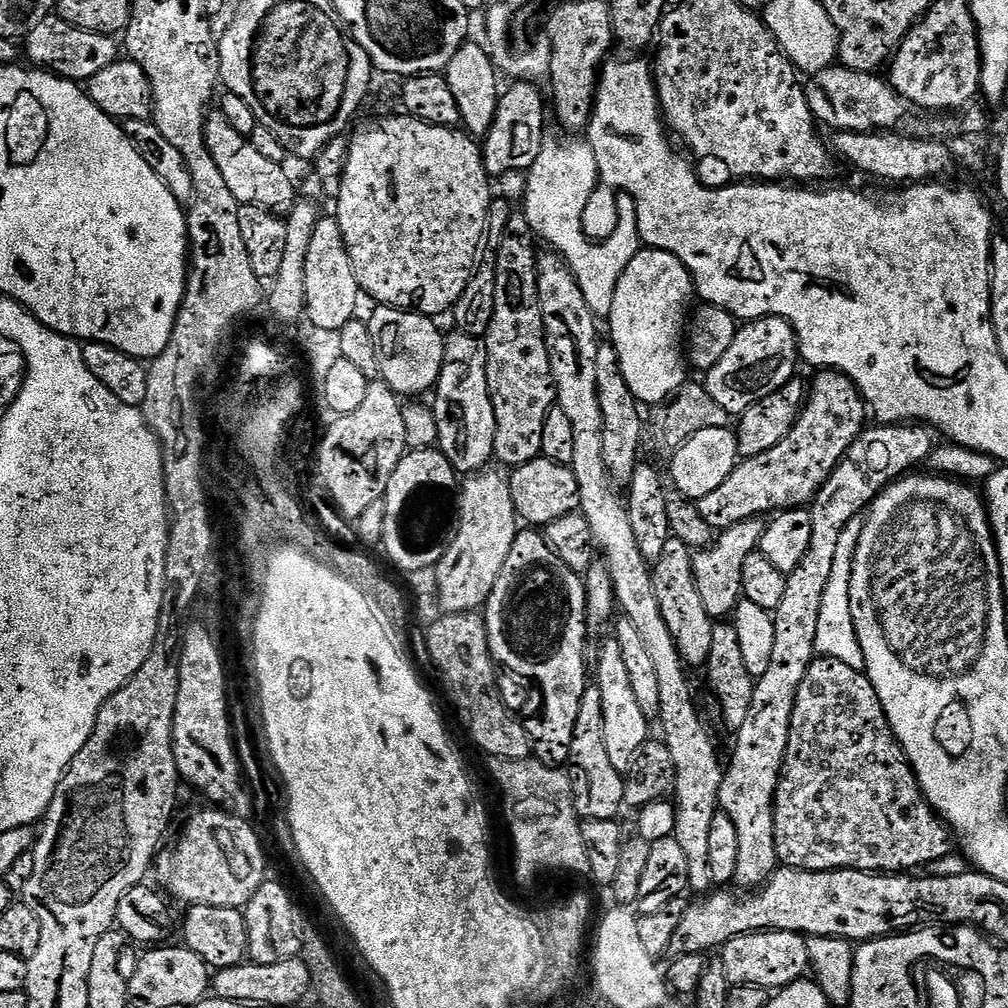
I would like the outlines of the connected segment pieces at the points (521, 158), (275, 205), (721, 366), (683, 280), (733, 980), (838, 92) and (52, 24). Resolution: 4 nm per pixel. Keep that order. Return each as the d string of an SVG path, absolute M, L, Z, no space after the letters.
M516 82L511 85L509 92L505 91L500 97L496 107L496 117L487 136L482 140L482 151L484 154L484 165L489 177L499 178L510 171L527 173L538 162L538 154L542 154L546 143L544 136L544 108L546 112L546 96L539 92L537 85L532 82Z
M219 110L209 115L204 133L206 146L213 155L230 194L234 194L236 200L245 204L257 204L262 210L273 212L276 216L288 217L298 203L298 195L296 196L296 188L288 177L287 167L283 163L270 162L265 155L259 154L251 139L238 134L238 130L234 130L234 126L226 122L226 118Z
M764 316L760 320L749 320L737 327L736 337L716 366L706 372L706 387L710 398L729 414L745 412L754 402L770 398L778 389L785 388L797 375L798 345L796 332L777 316Z
M641 247L622 278L618 278L614 306L606 324L612 327L610 342L618 350L626 386L630 386L641 405L663 405L686 383L686 321L695 296L692 275L683 262L666 250Z
M753 932L747 936L736 936L724 945L722 959L729 985L749 984L769 990L793 984L810 968L805 937L795 932Z
M835 64L819 73L818 84L824 94L828 122L835 131L884 132L898 128L910 113L910 106L901 98L889 81L877 73L854 71Z
M58 14L42 18L34 30L22 42L22 52L28 55L27 63L40 70L47 70L64 80L73 82L86 82L94 78L100 70L106 70L111 64L115 64L121 55L122 48L116 44L111 35L102 32L87 32L78 30L70 22L66 22Z

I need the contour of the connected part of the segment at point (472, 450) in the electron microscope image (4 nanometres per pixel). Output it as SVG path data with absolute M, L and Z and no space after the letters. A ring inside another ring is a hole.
M455 330L447 333L444 365L434 389L436 401L432 404L432 416L436 419L435 443L460 474L479 474L485 471L491 465L488 463L493 463L496 454L496 419L486 382L487 357L488 351L481 337Z

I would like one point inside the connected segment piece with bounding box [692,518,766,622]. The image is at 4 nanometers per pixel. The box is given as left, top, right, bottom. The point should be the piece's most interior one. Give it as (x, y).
(718, 569)

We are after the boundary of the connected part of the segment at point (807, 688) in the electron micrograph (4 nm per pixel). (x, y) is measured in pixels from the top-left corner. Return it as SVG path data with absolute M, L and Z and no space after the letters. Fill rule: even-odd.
M821 656L813 660L806 670L806 678L802 678L802 686L798 688L794 702L794 714L790 722L790 738L788 752L784 755L784 771L780 773L780 785L776 791L776 817L774 818L774 842L776 843L776 859L785 868L800 868L803 872L833 872L849 868L859 872L877 874L908 874L920 870L923 864L932 864L940 860L944 852L954 848L954 836L947 824L938 822L938 813L928 805L928 799L916 781L916 772L908 763L908 755L898 742L894 730L890 726L887 714L884 713L882 702L861 669L846 666L838 658Z

